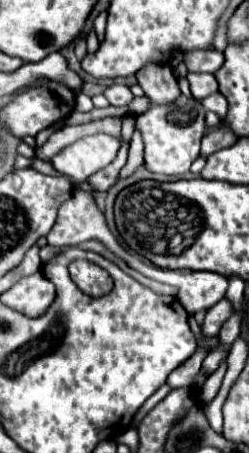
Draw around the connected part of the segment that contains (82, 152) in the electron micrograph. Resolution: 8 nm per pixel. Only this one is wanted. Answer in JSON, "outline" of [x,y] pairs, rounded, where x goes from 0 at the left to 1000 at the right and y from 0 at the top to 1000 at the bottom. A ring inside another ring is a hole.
{"outline":[[[378,296],[265,322],[233,344],[217,344],[217,353],[201,353],[201,362],[225,380],[265,384],[297,406],[313,406],[434,366],[474,340],[474,327],[482,309],[466,300]]]}

